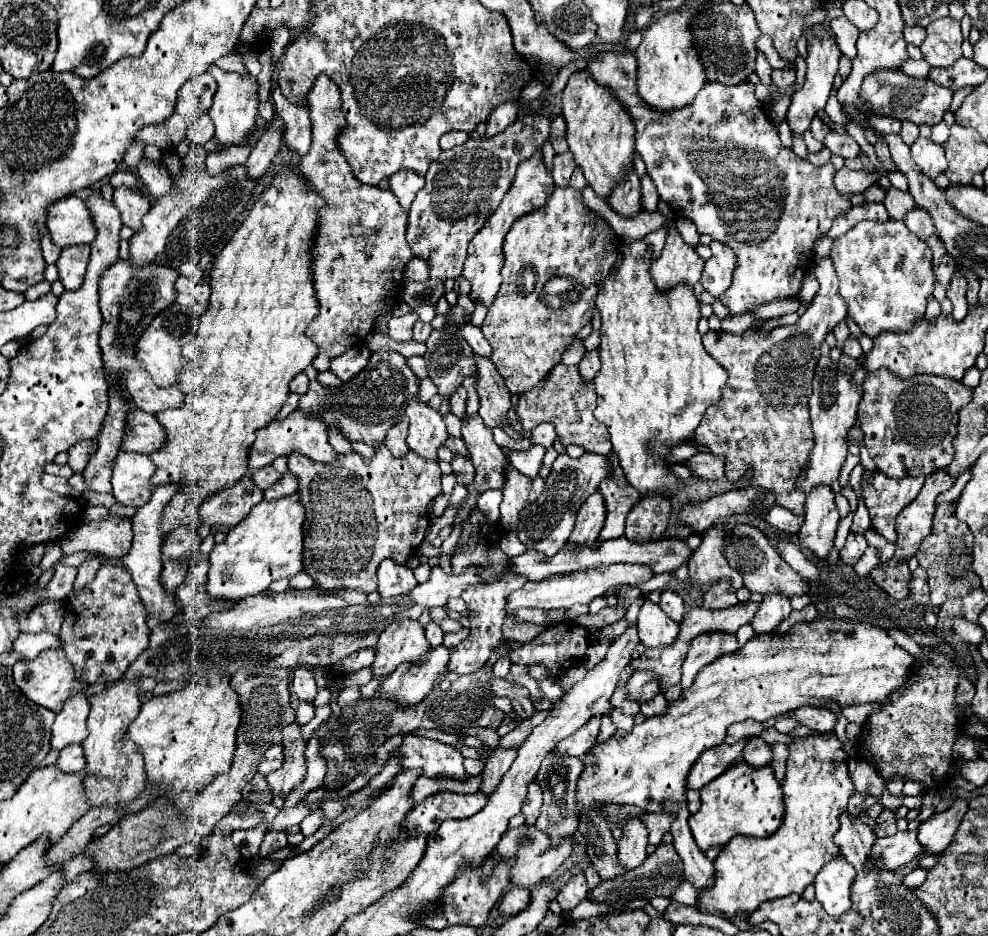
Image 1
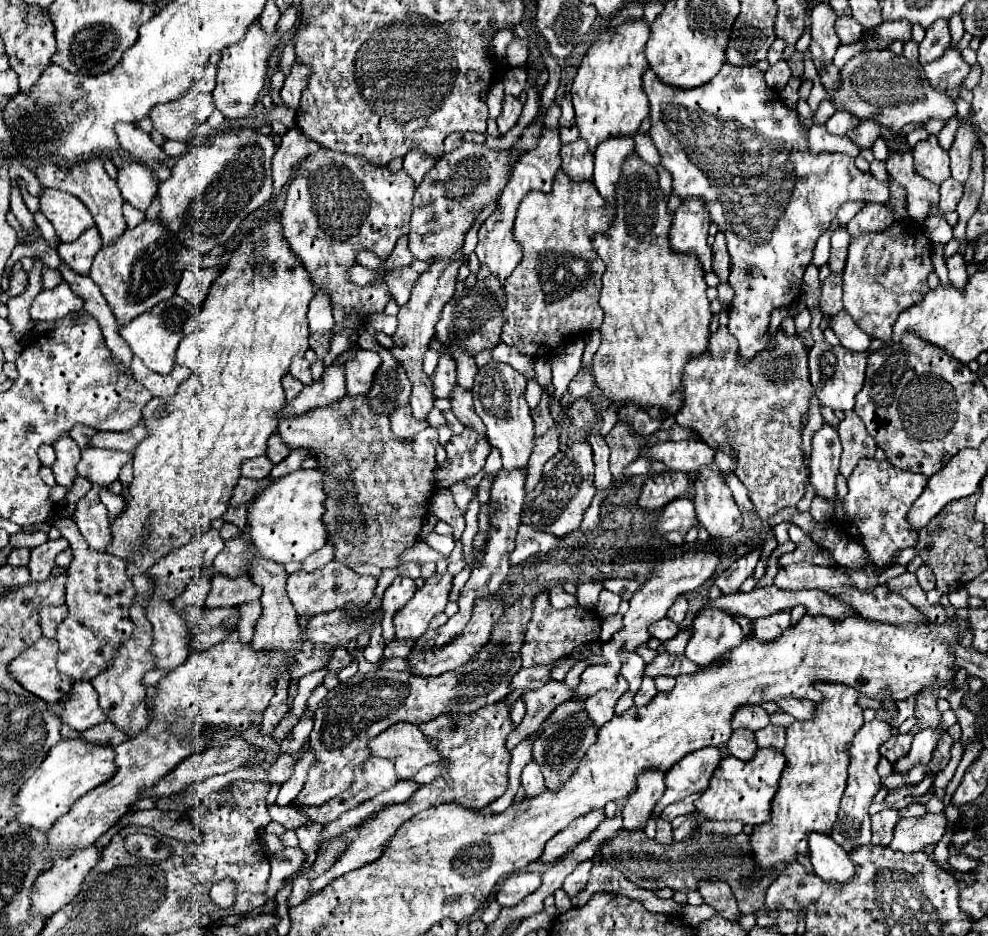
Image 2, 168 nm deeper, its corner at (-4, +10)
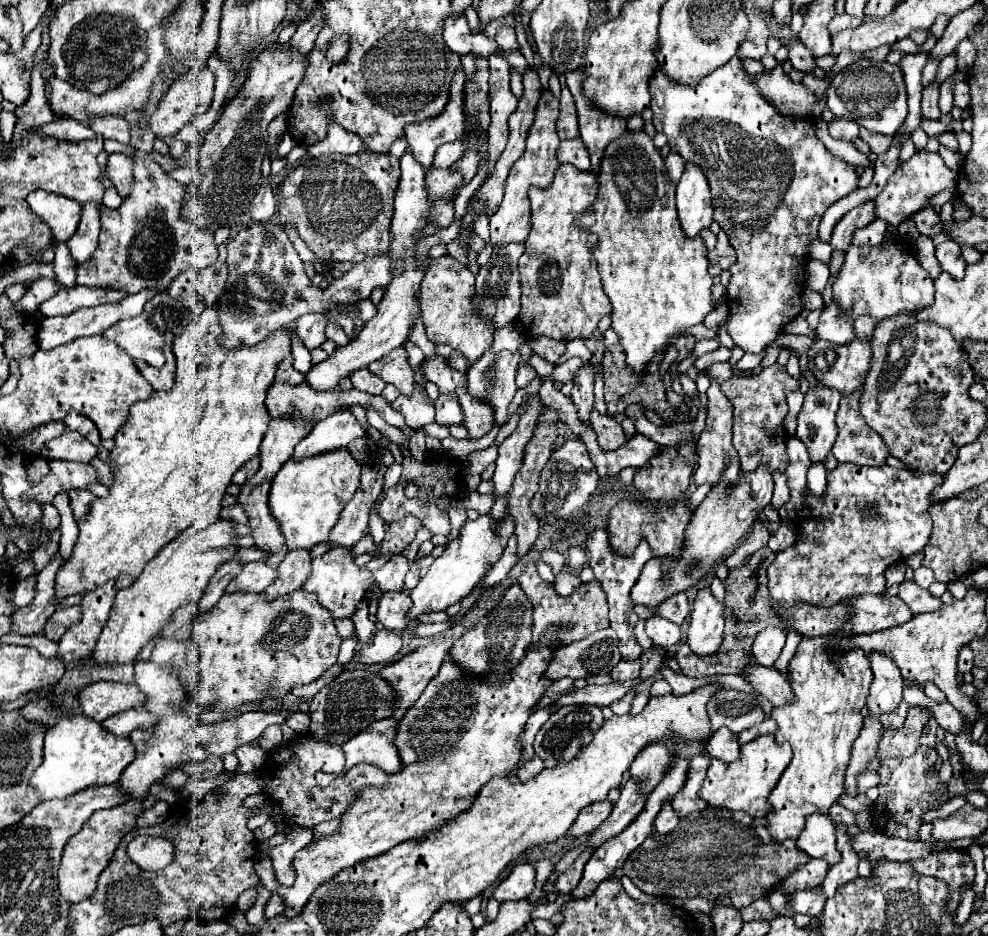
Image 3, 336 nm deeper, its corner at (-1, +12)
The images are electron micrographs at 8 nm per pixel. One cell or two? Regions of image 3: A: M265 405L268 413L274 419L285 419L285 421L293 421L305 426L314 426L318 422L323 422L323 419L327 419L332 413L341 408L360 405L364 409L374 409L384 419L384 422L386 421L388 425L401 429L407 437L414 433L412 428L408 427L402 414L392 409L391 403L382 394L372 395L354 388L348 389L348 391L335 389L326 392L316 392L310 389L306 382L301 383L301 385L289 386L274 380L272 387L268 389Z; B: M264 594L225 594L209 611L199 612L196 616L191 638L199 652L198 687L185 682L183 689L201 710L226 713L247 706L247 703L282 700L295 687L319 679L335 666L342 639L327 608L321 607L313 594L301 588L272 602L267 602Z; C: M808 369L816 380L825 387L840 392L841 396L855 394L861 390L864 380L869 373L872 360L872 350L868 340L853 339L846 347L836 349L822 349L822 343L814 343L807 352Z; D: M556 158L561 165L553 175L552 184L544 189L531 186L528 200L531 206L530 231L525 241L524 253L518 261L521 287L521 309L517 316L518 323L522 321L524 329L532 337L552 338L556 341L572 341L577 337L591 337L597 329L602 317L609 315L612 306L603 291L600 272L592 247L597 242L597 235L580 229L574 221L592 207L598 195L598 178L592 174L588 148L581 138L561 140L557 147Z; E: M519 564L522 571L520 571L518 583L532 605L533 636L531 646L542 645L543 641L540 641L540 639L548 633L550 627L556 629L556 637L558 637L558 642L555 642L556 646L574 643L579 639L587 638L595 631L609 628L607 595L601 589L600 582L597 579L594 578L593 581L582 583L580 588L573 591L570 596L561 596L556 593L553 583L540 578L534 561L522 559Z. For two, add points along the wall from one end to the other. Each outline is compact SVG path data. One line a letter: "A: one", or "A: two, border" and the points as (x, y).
A: one
B: one
C: one
D: two, border (561, 164), (568, 163), (579, 170), (590, 171)
E: one

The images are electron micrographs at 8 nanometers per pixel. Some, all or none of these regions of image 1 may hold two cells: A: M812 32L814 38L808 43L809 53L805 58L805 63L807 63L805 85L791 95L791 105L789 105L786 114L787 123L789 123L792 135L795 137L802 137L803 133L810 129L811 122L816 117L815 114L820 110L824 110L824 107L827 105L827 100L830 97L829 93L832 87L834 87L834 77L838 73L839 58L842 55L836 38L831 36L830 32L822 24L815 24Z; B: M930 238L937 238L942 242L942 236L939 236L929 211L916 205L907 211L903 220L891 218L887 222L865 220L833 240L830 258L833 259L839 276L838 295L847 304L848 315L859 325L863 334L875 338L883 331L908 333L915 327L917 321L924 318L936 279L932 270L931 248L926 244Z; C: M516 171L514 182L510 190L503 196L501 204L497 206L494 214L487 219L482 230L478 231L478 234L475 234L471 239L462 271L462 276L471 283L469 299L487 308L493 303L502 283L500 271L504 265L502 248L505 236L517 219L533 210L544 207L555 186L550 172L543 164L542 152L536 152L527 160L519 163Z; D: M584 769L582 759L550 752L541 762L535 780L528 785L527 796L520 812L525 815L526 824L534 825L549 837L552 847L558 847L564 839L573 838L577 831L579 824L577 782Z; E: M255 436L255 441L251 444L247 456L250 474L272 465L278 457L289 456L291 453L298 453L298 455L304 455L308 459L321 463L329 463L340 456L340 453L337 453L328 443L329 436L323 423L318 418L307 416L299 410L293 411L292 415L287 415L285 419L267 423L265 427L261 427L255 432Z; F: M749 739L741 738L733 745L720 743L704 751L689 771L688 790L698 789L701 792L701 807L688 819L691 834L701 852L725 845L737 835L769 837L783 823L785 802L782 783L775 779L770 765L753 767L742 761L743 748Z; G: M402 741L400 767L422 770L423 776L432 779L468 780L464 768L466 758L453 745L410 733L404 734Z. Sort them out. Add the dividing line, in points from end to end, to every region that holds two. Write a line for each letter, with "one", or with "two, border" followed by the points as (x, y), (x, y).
A: one
B: two, border (903, 220), (904, 224), (925, 242)
C: one
D: two, border (533, 780), (540, 786), (542, 792), (542, 805), (534, 825)
E: one
F: two, border (741, 760), (739, 759), (731, 764), (699, 789)
G: one

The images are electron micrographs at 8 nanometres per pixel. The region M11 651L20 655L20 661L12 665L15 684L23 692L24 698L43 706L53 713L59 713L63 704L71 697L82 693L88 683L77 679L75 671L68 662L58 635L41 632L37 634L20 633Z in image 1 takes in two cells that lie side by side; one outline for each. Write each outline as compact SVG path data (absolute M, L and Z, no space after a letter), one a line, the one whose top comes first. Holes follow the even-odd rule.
M41 632L37 634L20 633L15 639L11 651L20 655L20 660L33 660L39 653L49 649L62 648L58 635Z
M62 648L41 651L33 660L17 661L12 665L12 675L24 698L56 714L61 711L67 699L82 693L88 686L85 681L77 679L71 662L68 662Z

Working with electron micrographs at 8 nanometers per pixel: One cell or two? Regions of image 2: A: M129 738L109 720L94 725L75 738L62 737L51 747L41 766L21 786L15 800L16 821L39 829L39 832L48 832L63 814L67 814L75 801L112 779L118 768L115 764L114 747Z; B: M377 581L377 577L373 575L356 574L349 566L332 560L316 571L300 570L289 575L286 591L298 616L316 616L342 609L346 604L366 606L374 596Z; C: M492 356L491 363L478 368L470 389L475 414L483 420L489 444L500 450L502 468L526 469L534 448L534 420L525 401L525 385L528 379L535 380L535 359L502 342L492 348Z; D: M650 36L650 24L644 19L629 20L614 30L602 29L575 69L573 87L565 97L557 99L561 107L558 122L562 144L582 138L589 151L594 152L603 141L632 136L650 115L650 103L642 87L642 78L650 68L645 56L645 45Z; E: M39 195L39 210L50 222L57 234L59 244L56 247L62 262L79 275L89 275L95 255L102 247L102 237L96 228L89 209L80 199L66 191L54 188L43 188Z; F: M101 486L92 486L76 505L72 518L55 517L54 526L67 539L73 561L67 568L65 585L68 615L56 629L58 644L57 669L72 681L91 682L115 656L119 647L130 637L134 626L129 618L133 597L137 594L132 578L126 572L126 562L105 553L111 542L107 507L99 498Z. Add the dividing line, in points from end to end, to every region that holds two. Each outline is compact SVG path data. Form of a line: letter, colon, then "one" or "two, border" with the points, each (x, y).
A: two, border (79, 737), (90, 743), (105, 743), (113, 748)
B: one
C: two, border (493, 360), (509, 364), (518, 370), (526, 380)
D: two, border (568, 91), (571, 96), (575, 124), (580, 137)
E: two, border (95, 226), (89, 226), (71, 242), (59, 243)
F: two, border (72, 518), (87, 545), (90, 548), (103, 552)

